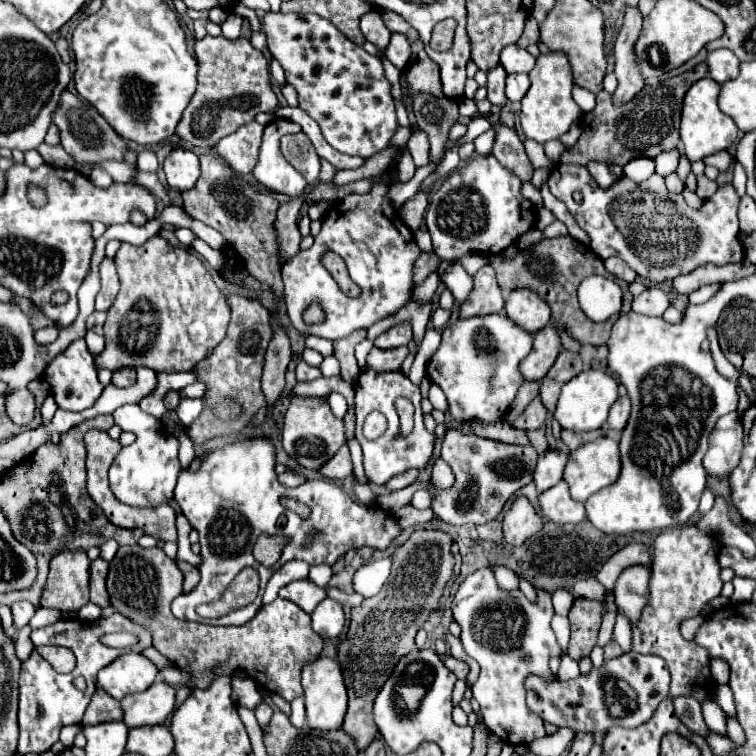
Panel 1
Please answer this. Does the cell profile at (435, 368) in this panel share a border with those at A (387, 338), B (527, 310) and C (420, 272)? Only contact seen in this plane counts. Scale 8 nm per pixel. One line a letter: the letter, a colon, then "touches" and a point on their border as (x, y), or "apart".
A: apart
B: touches (517, 324)
C: apart

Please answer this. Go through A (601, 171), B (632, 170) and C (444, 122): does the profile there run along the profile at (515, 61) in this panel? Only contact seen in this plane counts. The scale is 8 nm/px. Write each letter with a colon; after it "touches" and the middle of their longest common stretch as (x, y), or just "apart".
A: apart
B: apart
C: apart

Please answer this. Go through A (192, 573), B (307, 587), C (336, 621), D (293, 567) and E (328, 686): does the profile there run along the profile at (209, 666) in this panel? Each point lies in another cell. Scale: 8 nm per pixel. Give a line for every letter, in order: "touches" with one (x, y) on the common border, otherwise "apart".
A: touches (182, 575)
B: touches (295, 604)
C: touches (314, 630)
D: touches (271, 601)
E: touches (301, 674)

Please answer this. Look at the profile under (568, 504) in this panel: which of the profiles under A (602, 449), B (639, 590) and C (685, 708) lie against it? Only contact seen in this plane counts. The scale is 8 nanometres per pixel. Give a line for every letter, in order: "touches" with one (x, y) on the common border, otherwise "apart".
A: touches (569, 493)
B: apart
C: apart

